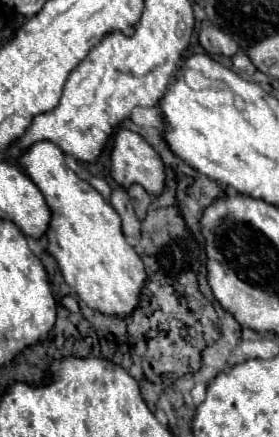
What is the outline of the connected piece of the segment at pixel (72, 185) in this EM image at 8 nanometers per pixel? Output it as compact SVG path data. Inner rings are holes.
M50 141L34 143L18 161L26 169L28 177L38 185L52 211L52 221L46 233L48 251L58 261L64 281L90 309L102 311L102 315L118 315L118 319L130 317L130 311L134 311L134 307L138 307L138 299L142 299L142 287L148 275L136 249L126 243L126 237L122 235L122 221L118 219L114 207L110 207L110 203L102 195L98 195L98 191L94 191L90 183L82 181L72 169L68 169L64 153Z

